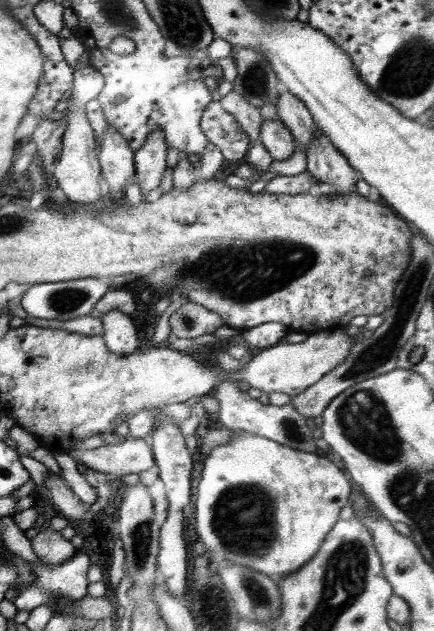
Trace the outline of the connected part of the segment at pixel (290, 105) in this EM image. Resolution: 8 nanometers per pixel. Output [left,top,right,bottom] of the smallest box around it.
[276,91,319,149]

